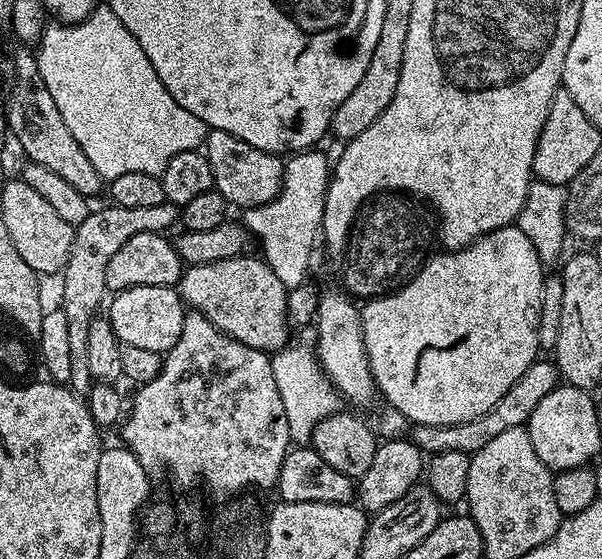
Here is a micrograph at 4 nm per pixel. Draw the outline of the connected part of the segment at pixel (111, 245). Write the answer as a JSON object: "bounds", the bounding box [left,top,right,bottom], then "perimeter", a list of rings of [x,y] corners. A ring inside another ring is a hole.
{"bounds":[60,201,180,396],"perimeter":[[[164,201],[152,204],[148,208],[124,208],[113,204],[105,204],[99,208],[91,209],[88,217],[79,226],[74,227],[72,252],[68,256],[68,264],[60,275],[62,281],[62,309],[68,316],[68,344],[72,348],[72,376],[68,383],[71,390],[79,396],[90,393],[92,379],[88,372],[88,328],[90,321],[99,313],[98,305],[107,297],[106,273],[108,262],[132,236],[140,236],[140,232],[169,231],[173,222],[180,218],[179,207]]]}

